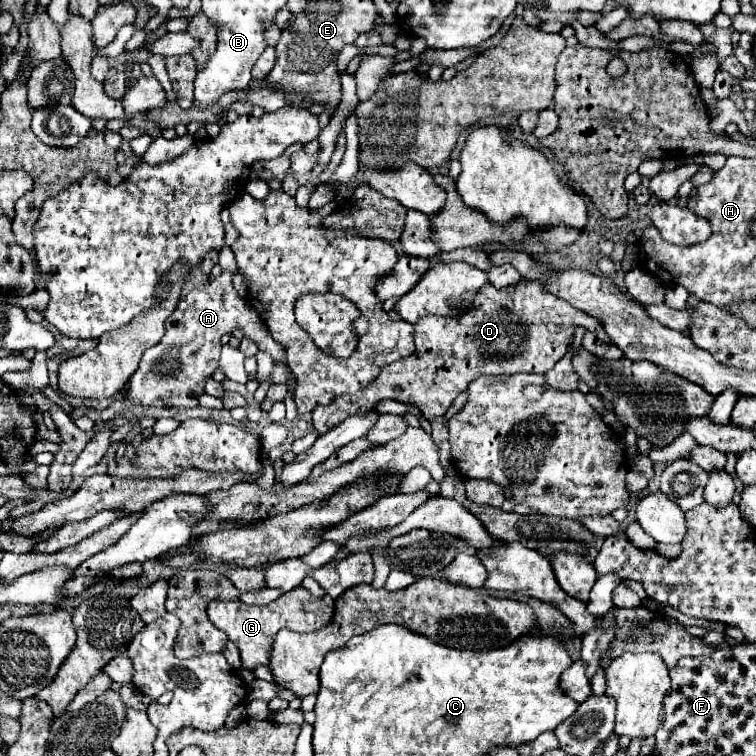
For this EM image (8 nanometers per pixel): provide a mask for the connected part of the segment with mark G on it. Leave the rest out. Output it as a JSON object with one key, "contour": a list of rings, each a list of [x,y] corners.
{"contour":[[[304,586],[290,590],[288,594],[280,596],[278,600],[270,602],[268,606],[242,606],[242,602],[210,602],[208,618],[210,622],[228,634],[228,638],[238,646],[242,656],[242,666],[252,670],[258,664],[268,664],[268,652],[274,642],[274,636],[280,628],[288,628],[294,632],[314,632],[324,628],[334,614],[334,598],[324,594],[322,598],[312,596]]]}

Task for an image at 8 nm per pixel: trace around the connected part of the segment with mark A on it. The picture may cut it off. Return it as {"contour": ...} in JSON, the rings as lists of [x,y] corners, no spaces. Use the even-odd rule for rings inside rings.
{"contour":[[[228,270],[216,278],[210,276],[204,284],[194,286],[166,320],[164,338],[154,348],[144,352],[138,370],[128,382],[130,402],[140,406],[198,406],[198,398],[204,394],[206,378],[210,378],[218,368],[222,346],[220,338],[233,333],[236,328],[242,328],[244,336],[252,338],[260,350],[272,354],[274,362],[284,362],[282,346],[272,340],[260,314],[248,306],[250,302],[240,298],[234,290],[232,272]]]}

